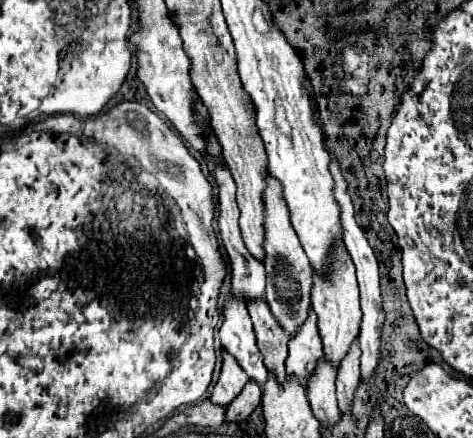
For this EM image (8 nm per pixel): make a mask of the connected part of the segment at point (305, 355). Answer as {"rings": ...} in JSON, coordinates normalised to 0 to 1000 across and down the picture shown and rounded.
{"rings":[[[653,710],[649,733],[624,765],[611,769],[611,815],[607,815],[607,852],[628,856],[636,879],[649,874],[649,861],[662,852],[670,820],[683,811],[683,788],[674,783],[674,751],[666,710]]]}

